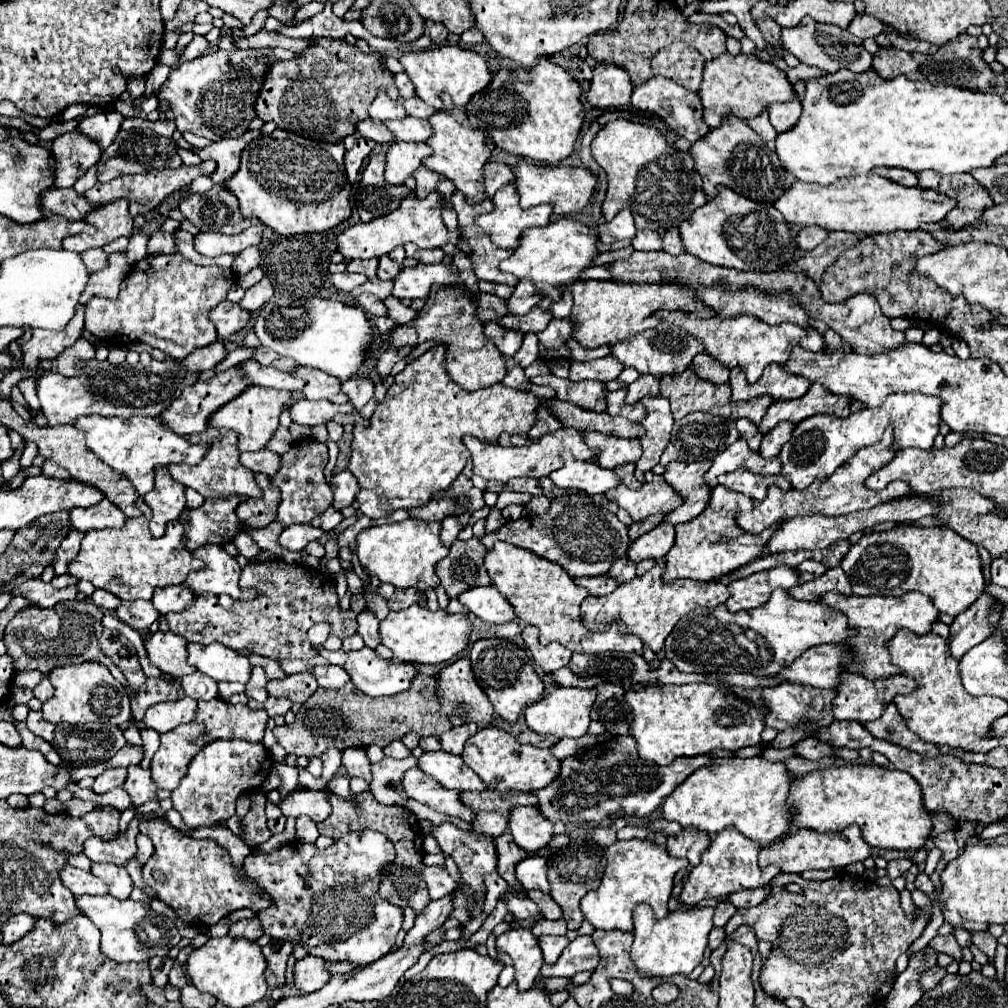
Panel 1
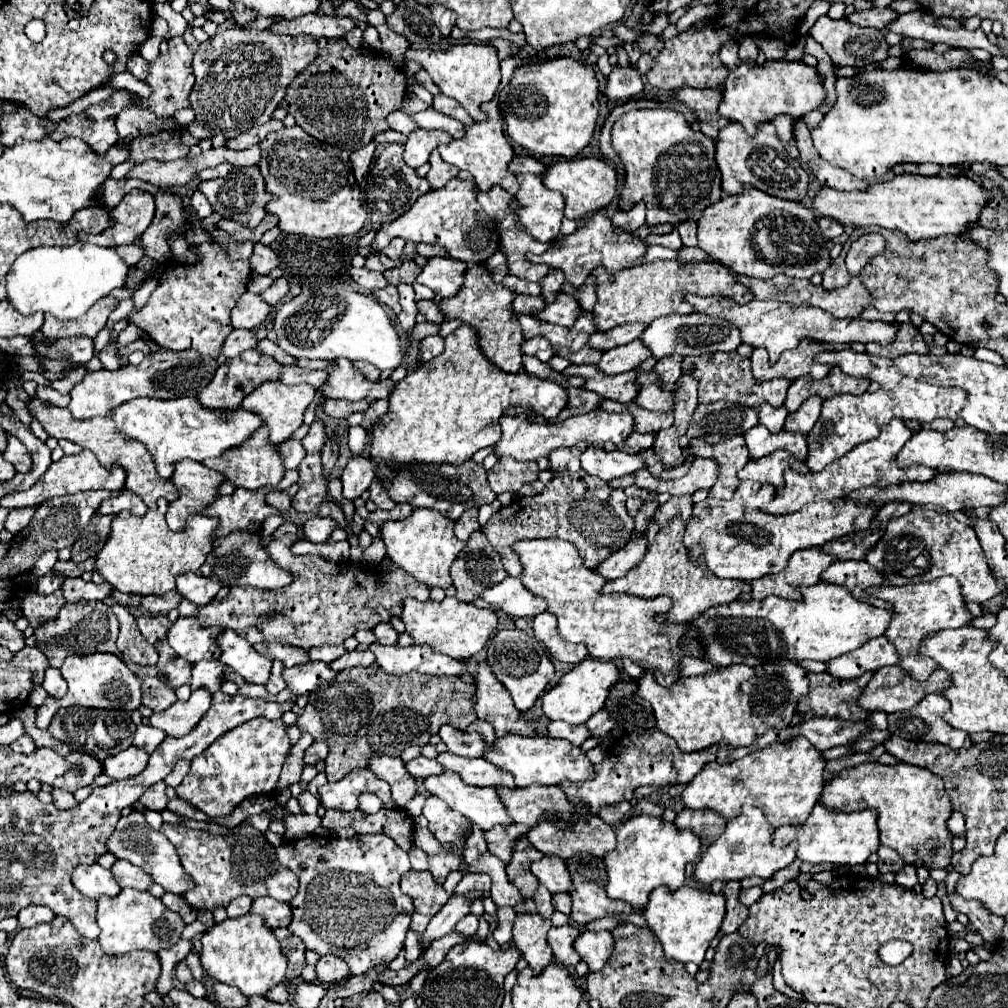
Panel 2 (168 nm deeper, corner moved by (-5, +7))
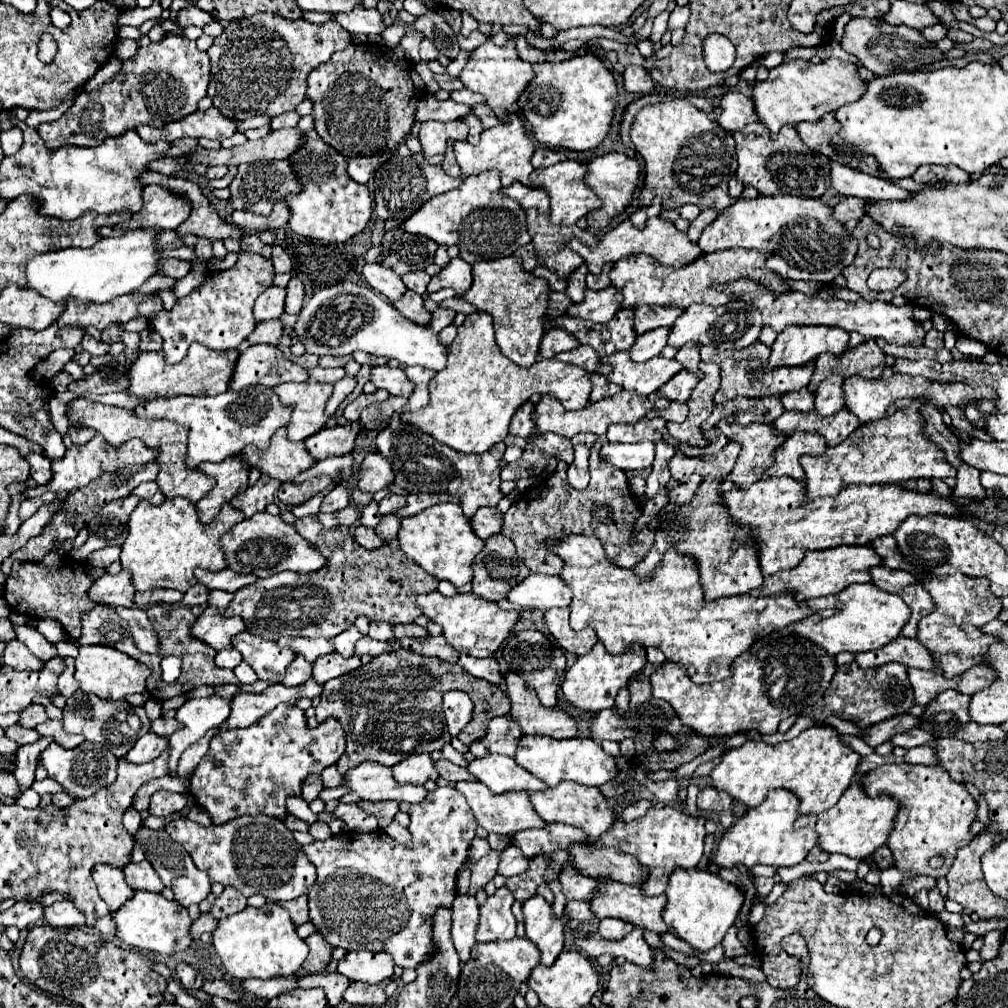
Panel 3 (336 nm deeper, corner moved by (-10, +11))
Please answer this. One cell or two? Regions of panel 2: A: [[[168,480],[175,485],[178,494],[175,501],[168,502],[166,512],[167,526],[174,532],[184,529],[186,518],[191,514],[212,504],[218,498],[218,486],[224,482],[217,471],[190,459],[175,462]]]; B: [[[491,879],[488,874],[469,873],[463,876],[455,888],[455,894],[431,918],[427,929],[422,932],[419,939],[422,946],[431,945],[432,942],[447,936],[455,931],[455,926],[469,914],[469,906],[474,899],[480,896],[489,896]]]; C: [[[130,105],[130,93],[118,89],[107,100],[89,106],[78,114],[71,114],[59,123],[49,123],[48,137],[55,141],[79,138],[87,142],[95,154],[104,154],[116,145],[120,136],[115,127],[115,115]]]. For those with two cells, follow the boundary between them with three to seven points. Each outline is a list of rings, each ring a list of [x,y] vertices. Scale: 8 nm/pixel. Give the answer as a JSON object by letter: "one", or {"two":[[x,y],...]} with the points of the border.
{"A":"one","B":{"two":[[482,894],[476,890],[467,894],[456,894],[453,896]]},"C":"one"}

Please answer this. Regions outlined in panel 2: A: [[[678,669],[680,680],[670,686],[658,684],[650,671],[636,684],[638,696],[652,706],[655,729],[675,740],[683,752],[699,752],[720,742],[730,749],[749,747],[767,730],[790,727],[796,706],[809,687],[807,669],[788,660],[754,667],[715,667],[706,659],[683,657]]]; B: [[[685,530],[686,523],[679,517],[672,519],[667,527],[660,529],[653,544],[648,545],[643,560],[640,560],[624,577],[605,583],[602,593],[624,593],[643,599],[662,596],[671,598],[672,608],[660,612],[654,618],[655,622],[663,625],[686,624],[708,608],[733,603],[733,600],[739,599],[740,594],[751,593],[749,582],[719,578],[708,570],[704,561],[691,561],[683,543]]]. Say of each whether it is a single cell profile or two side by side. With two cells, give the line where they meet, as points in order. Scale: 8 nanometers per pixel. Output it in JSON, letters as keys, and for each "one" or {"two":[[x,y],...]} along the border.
{"A":{"two":[[718,669],[704,674],[680,678]]},"B":"one"}

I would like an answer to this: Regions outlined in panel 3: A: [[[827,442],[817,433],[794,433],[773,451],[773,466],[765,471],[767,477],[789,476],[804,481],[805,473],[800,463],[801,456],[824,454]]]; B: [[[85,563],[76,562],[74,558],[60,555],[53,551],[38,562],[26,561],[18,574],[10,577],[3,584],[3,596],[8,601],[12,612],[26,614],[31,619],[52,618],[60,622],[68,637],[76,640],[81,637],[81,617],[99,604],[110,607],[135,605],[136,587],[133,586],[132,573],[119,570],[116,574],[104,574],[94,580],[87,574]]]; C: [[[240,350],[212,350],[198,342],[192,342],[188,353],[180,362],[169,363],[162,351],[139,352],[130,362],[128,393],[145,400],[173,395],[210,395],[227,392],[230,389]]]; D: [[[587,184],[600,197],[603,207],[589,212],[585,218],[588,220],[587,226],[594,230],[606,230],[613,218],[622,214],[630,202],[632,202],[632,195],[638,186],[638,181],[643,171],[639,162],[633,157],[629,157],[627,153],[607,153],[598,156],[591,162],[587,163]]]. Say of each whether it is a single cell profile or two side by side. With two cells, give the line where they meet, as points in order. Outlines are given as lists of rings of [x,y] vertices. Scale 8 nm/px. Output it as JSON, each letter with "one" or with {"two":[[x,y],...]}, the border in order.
{"A":"one","B":{"two":[[95,580],[88,590],[88,596],[99,603]]},"C":"one","D":"one"}

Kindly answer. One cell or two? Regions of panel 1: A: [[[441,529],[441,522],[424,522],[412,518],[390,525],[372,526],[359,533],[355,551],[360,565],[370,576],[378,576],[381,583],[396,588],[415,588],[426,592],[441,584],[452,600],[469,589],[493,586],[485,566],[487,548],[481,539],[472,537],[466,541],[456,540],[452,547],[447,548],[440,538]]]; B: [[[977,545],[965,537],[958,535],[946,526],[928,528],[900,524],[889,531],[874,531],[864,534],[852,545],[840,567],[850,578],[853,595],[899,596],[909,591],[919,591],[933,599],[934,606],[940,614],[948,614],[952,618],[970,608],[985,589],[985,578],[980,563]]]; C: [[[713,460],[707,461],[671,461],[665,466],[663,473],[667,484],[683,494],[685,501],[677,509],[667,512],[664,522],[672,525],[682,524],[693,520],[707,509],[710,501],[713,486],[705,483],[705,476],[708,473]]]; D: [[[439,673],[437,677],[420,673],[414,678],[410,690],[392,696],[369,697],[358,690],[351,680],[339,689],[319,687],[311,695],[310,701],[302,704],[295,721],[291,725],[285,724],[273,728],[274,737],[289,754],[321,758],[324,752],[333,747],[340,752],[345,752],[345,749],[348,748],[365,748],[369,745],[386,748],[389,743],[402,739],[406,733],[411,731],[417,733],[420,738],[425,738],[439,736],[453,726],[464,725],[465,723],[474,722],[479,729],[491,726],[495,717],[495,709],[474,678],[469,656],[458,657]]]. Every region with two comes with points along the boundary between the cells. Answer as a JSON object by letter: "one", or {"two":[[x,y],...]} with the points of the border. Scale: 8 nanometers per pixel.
{"A":{"two":[[449,548],[447,554],[435,565],[435,572],[440,583]]},"B":"one","C":"one","D":{"two":[[437,677],[438,686],[436,691],[439,705],[453,725]]}}

